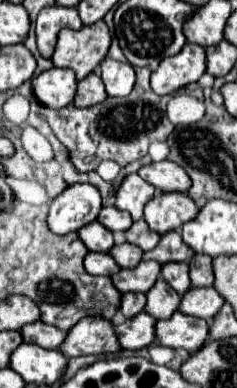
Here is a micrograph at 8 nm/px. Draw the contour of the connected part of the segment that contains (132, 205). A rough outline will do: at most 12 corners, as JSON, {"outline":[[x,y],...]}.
{"outline":[[138,174],[116,190],[116,208],[140,220],[154,186]]}

